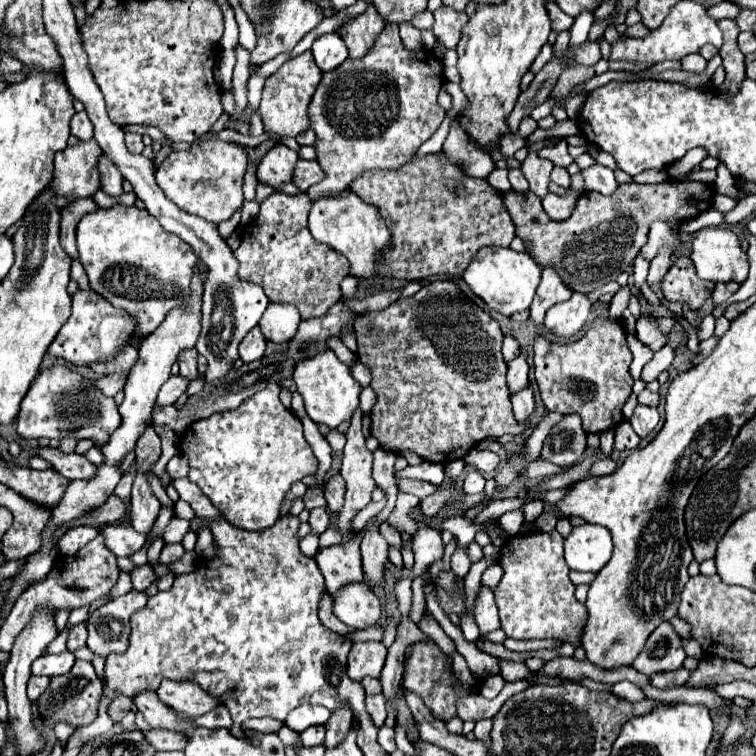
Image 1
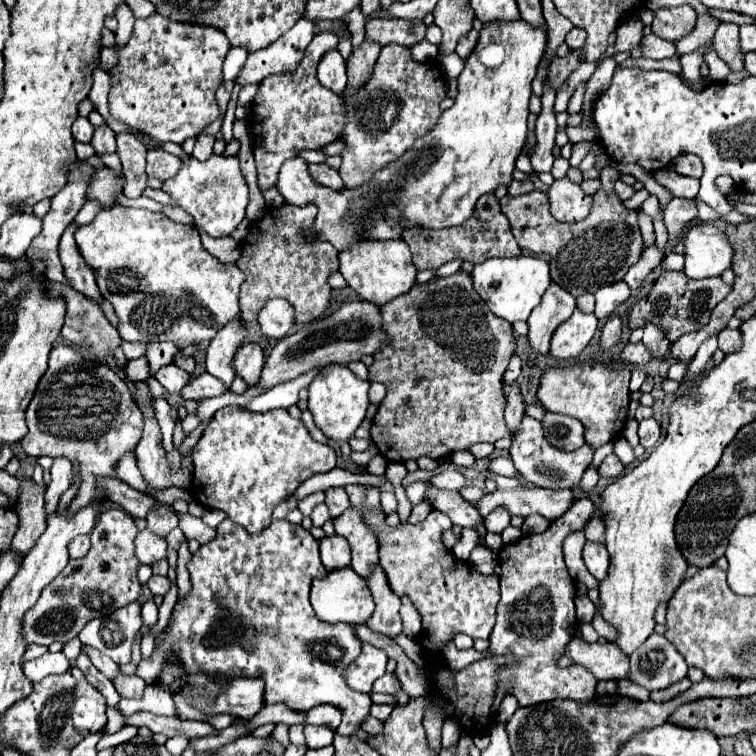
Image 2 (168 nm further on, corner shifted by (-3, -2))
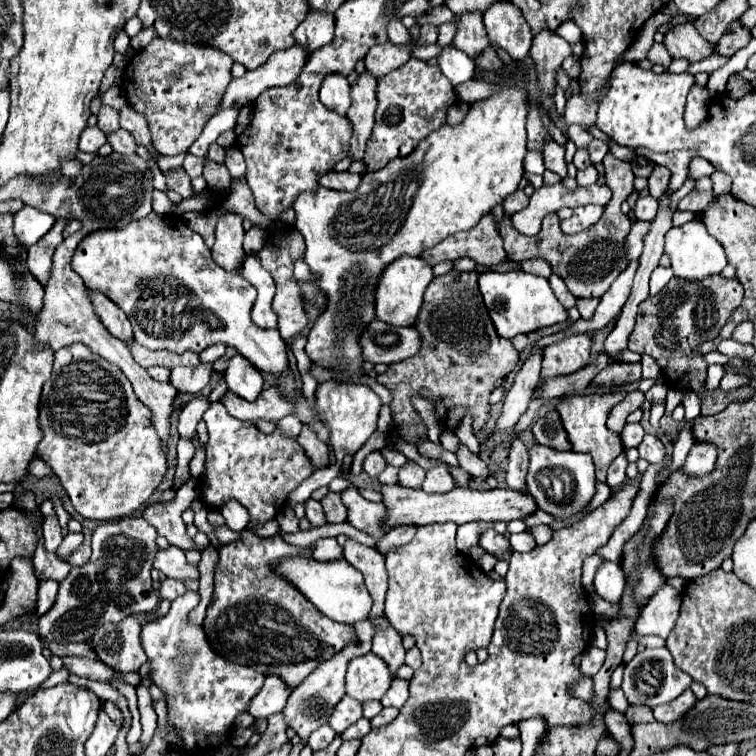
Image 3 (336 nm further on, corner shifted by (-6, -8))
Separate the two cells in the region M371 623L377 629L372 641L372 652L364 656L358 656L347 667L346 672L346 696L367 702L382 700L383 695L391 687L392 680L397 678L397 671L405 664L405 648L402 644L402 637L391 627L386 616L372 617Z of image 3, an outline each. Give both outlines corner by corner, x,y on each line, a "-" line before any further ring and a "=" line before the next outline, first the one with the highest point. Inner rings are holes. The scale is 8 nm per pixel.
386,616
372,617
371,623
377,629
372,641
372,652
387,663
393,678
397,678
397,671
405,664
405,648
402,637
391,627
=
373,652
358,656
347,667
346,696
367,702
382,700
391,687
393,675
387,663

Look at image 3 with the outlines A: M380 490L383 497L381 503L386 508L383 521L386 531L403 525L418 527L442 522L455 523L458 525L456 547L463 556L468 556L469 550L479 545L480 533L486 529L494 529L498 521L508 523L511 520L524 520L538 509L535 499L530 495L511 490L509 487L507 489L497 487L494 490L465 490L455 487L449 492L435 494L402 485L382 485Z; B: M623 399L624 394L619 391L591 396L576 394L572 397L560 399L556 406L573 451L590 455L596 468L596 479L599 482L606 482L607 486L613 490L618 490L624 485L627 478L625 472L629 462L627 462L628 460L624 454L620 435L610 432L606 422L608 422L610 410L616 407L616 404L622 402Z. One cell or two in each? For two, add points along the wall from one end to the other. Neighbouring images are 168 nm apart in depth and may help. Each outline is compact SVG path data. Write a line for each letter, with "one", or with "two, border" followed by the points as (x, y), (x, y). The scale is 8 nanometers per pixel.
A: two, border (494, 523), (479, 519), (458, 525)
B: two, border (623, 452), (621, 451), (610, 462), (605, 476), (606, 481)

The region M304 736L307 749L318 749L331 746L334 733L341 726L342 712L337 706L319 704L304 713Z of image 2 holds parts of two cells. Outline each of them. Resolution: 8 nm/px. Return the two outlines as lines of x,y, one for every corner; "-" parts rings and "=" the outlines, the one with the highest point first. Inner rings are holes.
319,704
319,706
313,706
310,710
305,710
303,715
303,725
327,726
335,732
338,726
341,726
342,712
337,706
=
305,725
304,736
307,749
318,749
323,746
331,746
334,739
335,731
330,730
327,726

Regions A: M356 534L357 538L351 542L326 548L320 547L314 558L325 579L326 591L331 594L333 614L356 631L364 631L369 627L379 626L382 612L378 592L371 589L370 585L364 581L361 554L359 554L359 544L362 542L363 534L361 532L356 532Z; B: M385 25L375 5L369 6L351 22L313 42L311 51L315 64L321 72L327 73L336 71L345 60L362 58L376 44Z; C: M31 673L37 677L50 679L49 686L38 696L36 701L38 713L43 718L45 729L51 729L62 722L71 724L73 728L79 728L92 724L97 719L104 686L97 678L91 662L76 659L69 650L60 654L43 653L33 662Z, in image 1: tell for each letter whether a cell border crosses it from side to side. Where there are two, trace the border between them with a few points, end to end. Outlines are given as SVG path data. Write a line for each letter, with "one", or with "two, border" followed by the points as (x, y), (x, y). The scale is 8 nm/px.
A: two, border (363, 581), (347, 582), (330, 593)
B: two, border (337, 30), (341, 41), (345, 45), (348, 58)
C: two, border (76, 659), (67, 671), (59, 675), (52, 675), (49, 678)

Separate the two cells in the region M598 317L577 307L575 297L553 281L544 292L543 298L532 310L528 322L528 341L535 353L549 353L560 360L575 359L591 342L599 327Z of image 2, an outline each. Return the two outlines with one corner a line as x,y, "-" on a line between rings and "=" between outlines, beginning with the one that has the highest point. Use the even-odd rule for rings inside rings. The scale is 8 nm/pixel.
551,281
540,303
527,318
527,337
535,353
549,353
551,338
556,328
572,316
575,307
575,297
=
575,307
572,316
556,328
549,348
549,354
560,360
575,359
591,342
599,327
598,317

